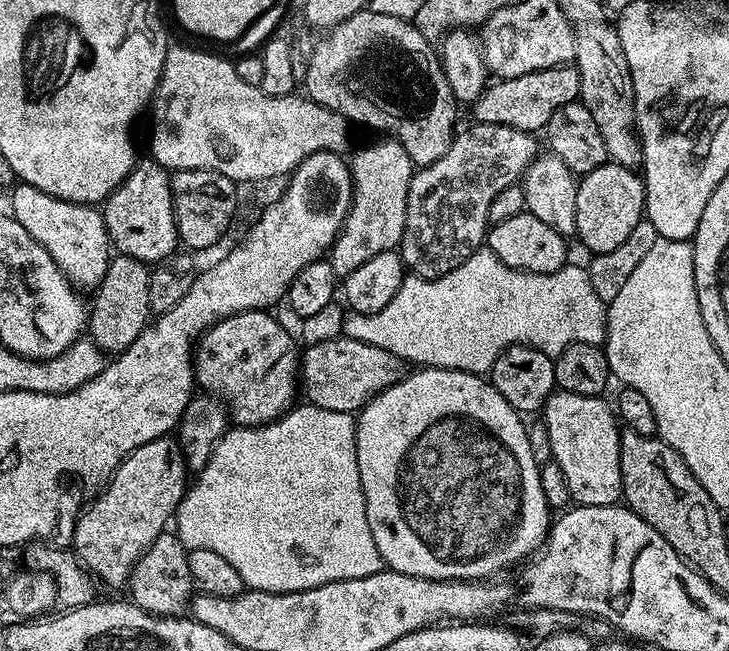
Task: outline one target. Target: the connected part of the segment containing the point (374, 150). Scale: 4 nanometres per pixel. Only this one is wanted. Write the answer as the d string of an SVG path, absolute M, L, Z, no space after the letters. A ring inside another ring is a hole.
M383 139L376 140L365 148L357 147L350 156L352 205L326 256L337 278L354 274L354 270L358 270L362 262L370 262L374 254L397 251L402 242L406 227L407 195L414 165L410 154L406 154L397 140Z

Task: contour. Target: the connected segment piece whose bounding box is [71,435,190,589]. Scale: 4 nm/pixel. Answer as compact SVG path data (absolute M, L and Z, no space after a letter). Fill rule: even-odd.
M171 435L159 436L154 438L154 442L146 442L138 446L138 450L134 450L118 465L103 491L81 511L76 520L71 543L76 559L101 585L104 583L108 588L123 589L138 558L146 548L150 547L154 538L158 538L158 534L169 527L189 484L190 469L184 462L183 452L179 447L174 446Z

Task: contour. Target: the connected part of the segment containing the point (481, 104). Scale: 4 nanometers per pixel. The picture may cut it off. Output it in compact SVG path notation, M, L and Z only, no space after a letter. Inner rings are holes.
M573 65L551 67L512 79L499 79L491 83L472 106L477 123L509 125L523 132L545 129L552 114L579 97L579 72Z

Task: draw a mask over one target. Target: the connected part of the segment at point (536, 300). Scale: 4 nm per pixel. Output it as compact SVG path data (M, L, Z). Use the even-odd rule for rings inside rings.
M479 250L445 277L423 280L416 275L405 275L398 294L374 314L345 311L344 335L380 346L412 366L488 374L495 360L513 344L528 345L553 358L574 343L603 345L608 335L608 310L594 292L587 267L579 268L575 262L569 262L550 274L519 272L492 252Z

